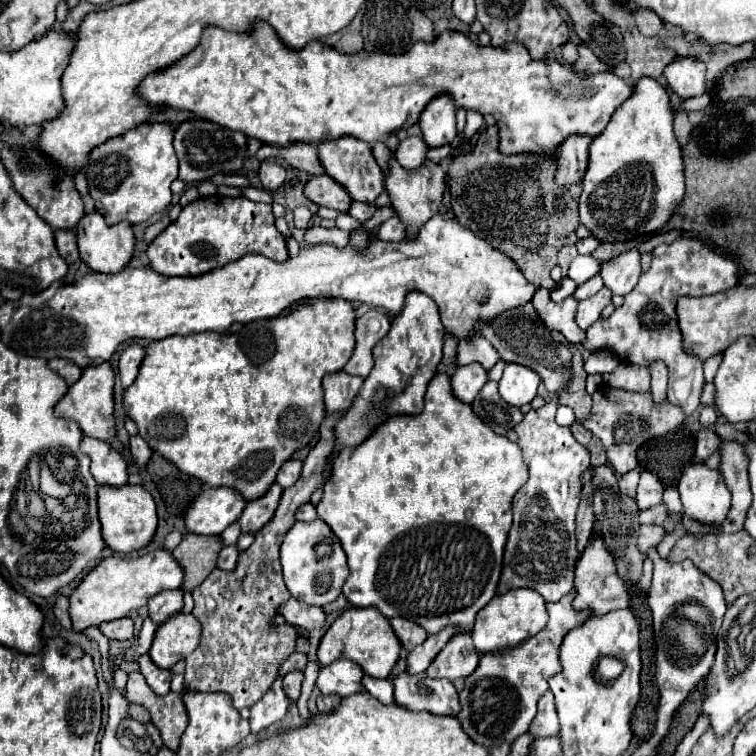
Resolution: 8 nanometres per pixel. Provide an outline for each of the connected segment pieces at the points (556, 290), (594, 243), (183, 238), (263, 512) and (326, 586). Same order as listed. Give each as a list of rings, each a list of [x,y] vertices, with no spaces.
[[[563,277],[563,279],[557,281],[555,287],[551,289],[551,299],[553,299],[555,303],[559,303],[559,301],[563,301],[565,297],[573,295],[575,289],[577,289],[577,283],[575,283],[573,279],[569,279],[569,277]]]
[[[585,237],[585,239],[579,239],[579,241],[577,241],[577,251],[579,251],[581,255],[593,253],[597,247],[599,247],[599,241],[593,239],[593,237]]]
[[[223,195],[201,197],[183,207],[179,219],[155,237],[147,249],[151,267],[161,275],[201,275],[249,253],[265,255],[273,261],[289,257],[285,237],[275,227],[271,205]]]
[[[273,483],[269,493],[265,493],[265,497],[249,501],[249,505],[245,507],[245,511],[239,519],[241,533],[253,533],[255,535],[257,531],[261,531],[271,521],[275,509],[279,505],[281,493],[283,493],[283,489],[277,483]]]
[[[321,519],[309,523],[297,521],[287,531],[285,541],[281,545],[281,567],[289,593],[303,603],[319,607],[335,601],[341,595],[341,587],[349,575],[347,557],[343,553],[339,539],[331,531],[331,527]]]

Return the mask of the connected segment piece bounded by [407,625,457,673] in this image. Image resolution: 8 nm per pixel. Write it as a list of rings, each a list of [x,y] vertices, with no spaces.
[[[445,627],[443,631],[439,631],[437,635],[431,635],[423,645],[419,645],[417,649],[413,649],[407,657],[407,671],[409,673],[421,673],[425,671],[431,661],[437,657],[437,653],[445,647],[445,643],[455,635],[455,627]]]

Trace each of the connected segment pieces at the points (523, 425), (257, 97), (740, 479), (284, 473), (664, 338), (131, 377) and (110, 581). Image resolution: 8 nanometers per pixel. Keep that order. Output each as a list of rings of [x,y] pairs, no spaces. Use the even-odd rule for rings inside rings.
[[[549,401],[541,409],[529,411],[525,419],[515,427],[515,433],[519,435],[517,445],[521,447],[523,459],[529,467],[529,479],[513,497],[513,525],[505,545],[503,571],[497,585],[497,595],[509,589],[525,587],[537,591],[545,601],[559,601],[563,595],[567,595],[573,589],[573,573],[575,573],[575,563],[579,559],[575,513],[583,489],[581,475],[591,467],[591,463],[589,463],[589,451],[575,441],[571,429],[555,423],[555,411],[557,411],[557,403]]]
[[[257,23],[253,27],[251,33],[245,33],[245,35],[235,35],[235,33],[227,33],[225,29],[217,29],[217,27],[207,27],[203,31],[203,39],[199,43],[199,47],[195,51],[191,51],[189,55],[185,55],[183,59],[179,59],[175,65],[167,67],[165,71],[157,71],[153,75],[149,75],[141,85],[139,85],[139,95],[145,95],[149,103],[153,105],[167,105],[167,107],[175,107],[175,109],[187,109],[191,113],[195,113],[197,117],[201,119],[207,119],[207,121],[213,121],[213,123],[219,123],[219,125],[225,125],[227,129],[233,129],[233,131],[241,131],[245,133],[247,137],[255,137],[259,139],[261,143],[265,145],[279,145],[279,147],[287,147],[289,143],[313,143],[313,145],[319,145],[321,141],[327,139],[339,139],[343,135],[349,135],[349,137],[357,137],[365,143],[375,143],[375,141],[385,141],[391,133],[399,131],[401,127],[407,129],[411,125],[415,125],[419,121],[419,115],[421,111],[427,107],[427,103],[439,95],[451,95],[453,101],[455,101],[455,107],[463,107],[463,109],[471,109],[471,111],[477,111],[481,115],[489,113],[495,117],[495,125],[499,127],[499,151],[503,155],[521,155],[521,153],[531,153],[531,155],[541,155],[541,157],[553,157],[557,161],[559,157],[559,149],[563,145],[563,141],[571,135],[587,135],[587,137],[597,137],[609,123],[611,115],[615,113],[615,109],[621,105],[621,101],[627,101],[631,95],[633,95],[633,85],[625,83],[623,79],[619,79],[615,73],[591,73],[591,75],[579,75],[573,65],[561,65],[557,59],[553,57],[545,57],[545,59],[535,59],[529,55],[527,47],[521,45],[521,43],[505,43],[501,47],[493,47],[493,45],[487,45],[487,47],[481,47],[477,43],[471,43],[471,39],[461,33],[461,31],[451,31],[451,29],[445,29],[433,43],[417,43],[413,45],[409,51],[405,51],[403,55],[387,55],[387,53],[375,53],[375,55],[367,55],[365,51],[359,51],[359,53],[353,53],[353,55],[347,55],[347,53],[339,53],[335,51],[333,47],[321,43],[321,41],[313,41],[309,43],[307,47],[303,47],[301,51],[291,51],[287,49],[279,37],[273,33],[271,25],[265,25],[265,23]]]
[[[723,441],[719,449],[723,451],[719,469],[721,469],[721,473],[729,485],[733,499],[731,499],[731,509],[729,509],[725,521],[721,525],[717,525],[715,529],[709,529],[709,527],[705,527],[705,529],[713,531],[713,533],[737,533],[743,529],[745,515],[747,515],[747,509],[751,505],[747,457],[745,457],[743,445],[739,445],[735,441],[729,441],[729,443]]]
[[[289,459],[289,461],[279,469],[279,473],[277,473],[277,483],[279,483],[283,489],[295,485],[297,479],[299,479],[299,475],[301,475],[301,467],[303,467],[303,463],[301,463],[299,459]]]
[[[681,237],[671,245],[659,245],[653,251],[653,263],[647,273],[641,275],[637,287],[625,295],[623,307],[615,309],[609,319],[599,319],[585,331],[585,341],[581,343],[587,351],[609,349],[621,361],[635,365],[651,365],[655,361],[663,361],[669,369],[669,391],[667,399],[673,405],[679,405],[685,415],[695,413],[701,405],[701,389],[703,389],[703,361],[697,357],[689,357],[681,345],[681,333],[677,329],[675,303],[681,295],[701,297],[713,295],[719,291],[727,291],[735,287],[739,281],[737,263],[711,249],[701,239]]]
[[[133,343],[133,345],[129,345],[129,347],[123,351],[123,355],[121,355],[121,359],[119,359],[119,377],[121,377],[123,387],[133,385],[133,381],[135,381],[137,375],[139,375],[139,365],[141,365],[141,361],[143,361],[143,347],[141,347],[141,345]]]
[[[157,549],[133,559],[107,557],[99,561],[97,567],[89,571],[69,595],[69,615],[73,631],[83,633],[87,627],[99,627],[101,623],[121,619],[129,615],[131,609],[147,605],[149,597],[165,589],[179,589],[179,585],[181,569],[177,569],[177,561],[173,561],[173,555],[165,549]]]

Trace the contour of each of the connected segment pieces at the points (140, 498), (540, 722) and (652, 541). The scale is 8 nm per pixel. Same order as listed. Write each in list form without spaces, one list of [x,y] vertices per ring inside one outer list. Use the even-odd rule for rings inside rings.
[[[141,485],[123,487],[99,487],[99,521],[103,529],[103,539],[109,549],[117,553],[131,553],[147,547],[157,531],[157,507],[147,489]]]
[[[547,691],[539,703],[537,703],[539,711],[533,719],[533,725],[529,731],[535,733],[535,737],[549,737],[549,735],[557,735],[561,731],[559,727],[559,719],[557,719],[557,709],[555,709],[555,701],[553,701],[553,693]]]
[[[641,525],[637,535],[637,547],[645,555],[651,545],[659,545],[665,537],[665,529],[659,525]]]

